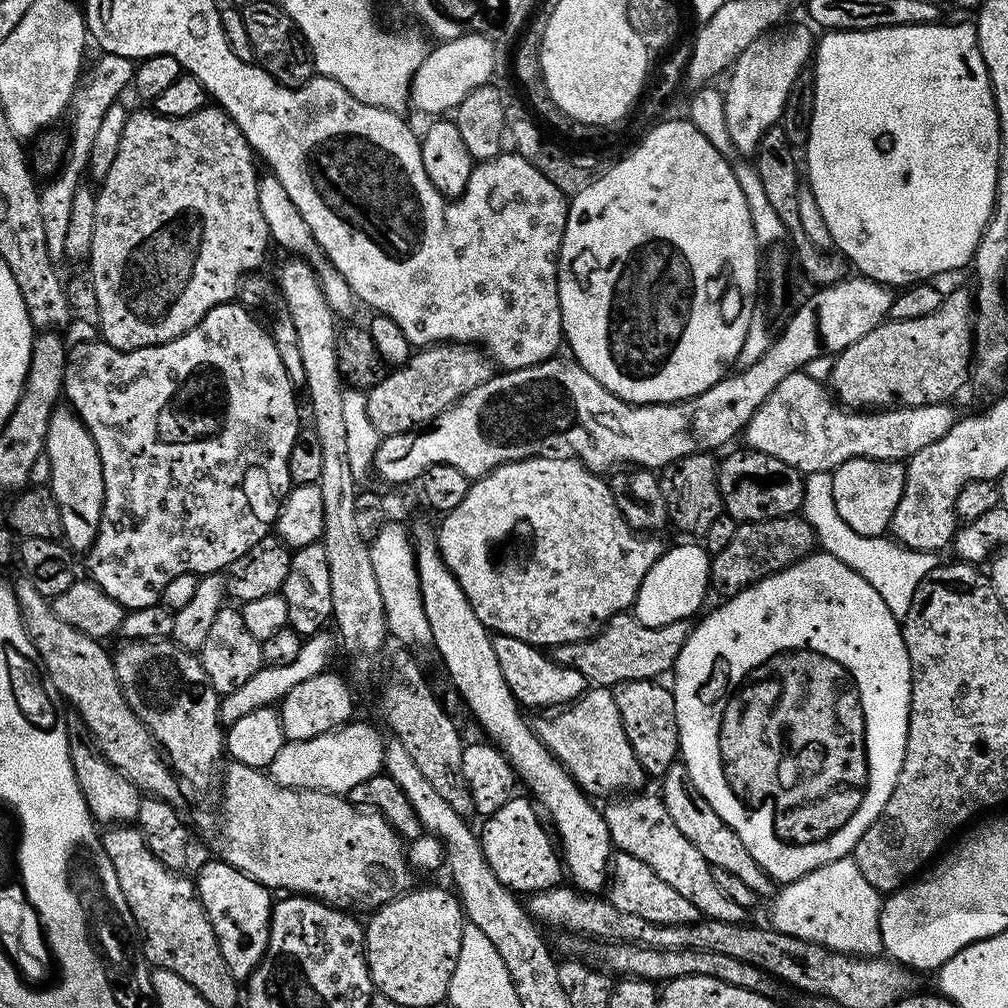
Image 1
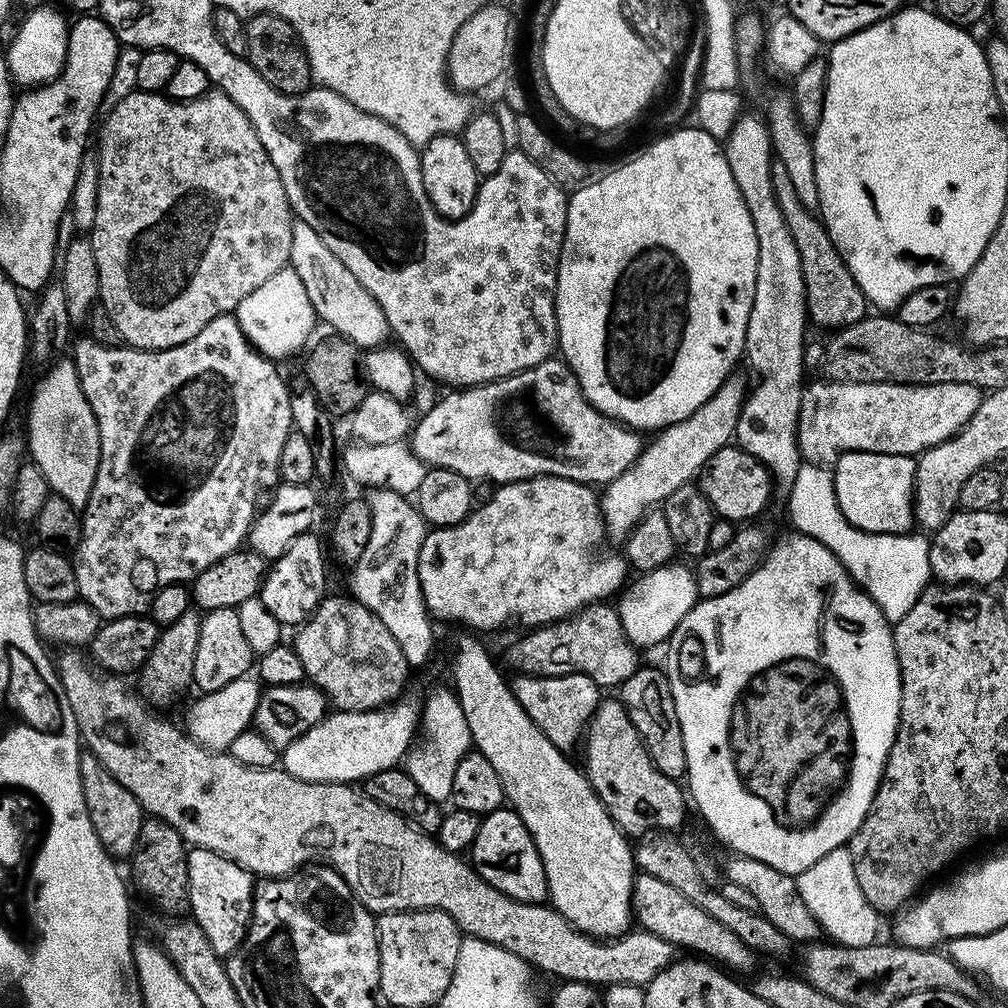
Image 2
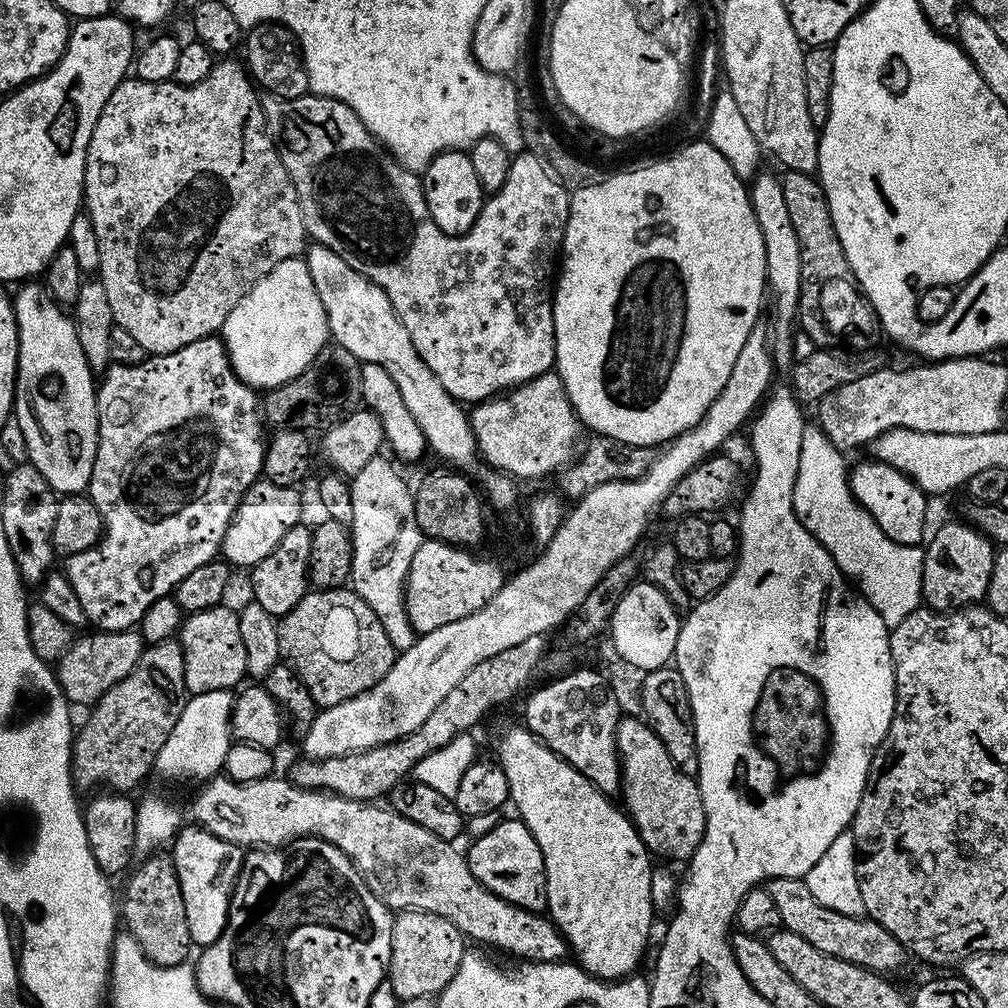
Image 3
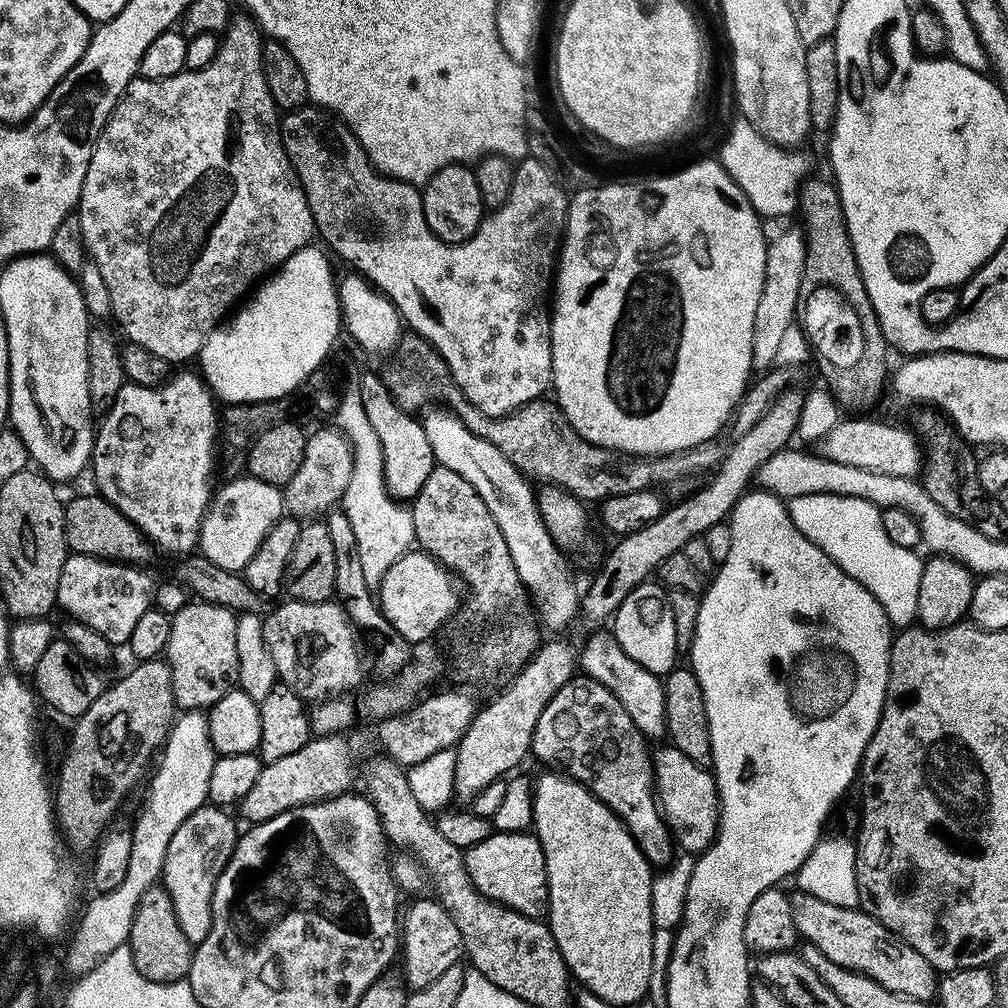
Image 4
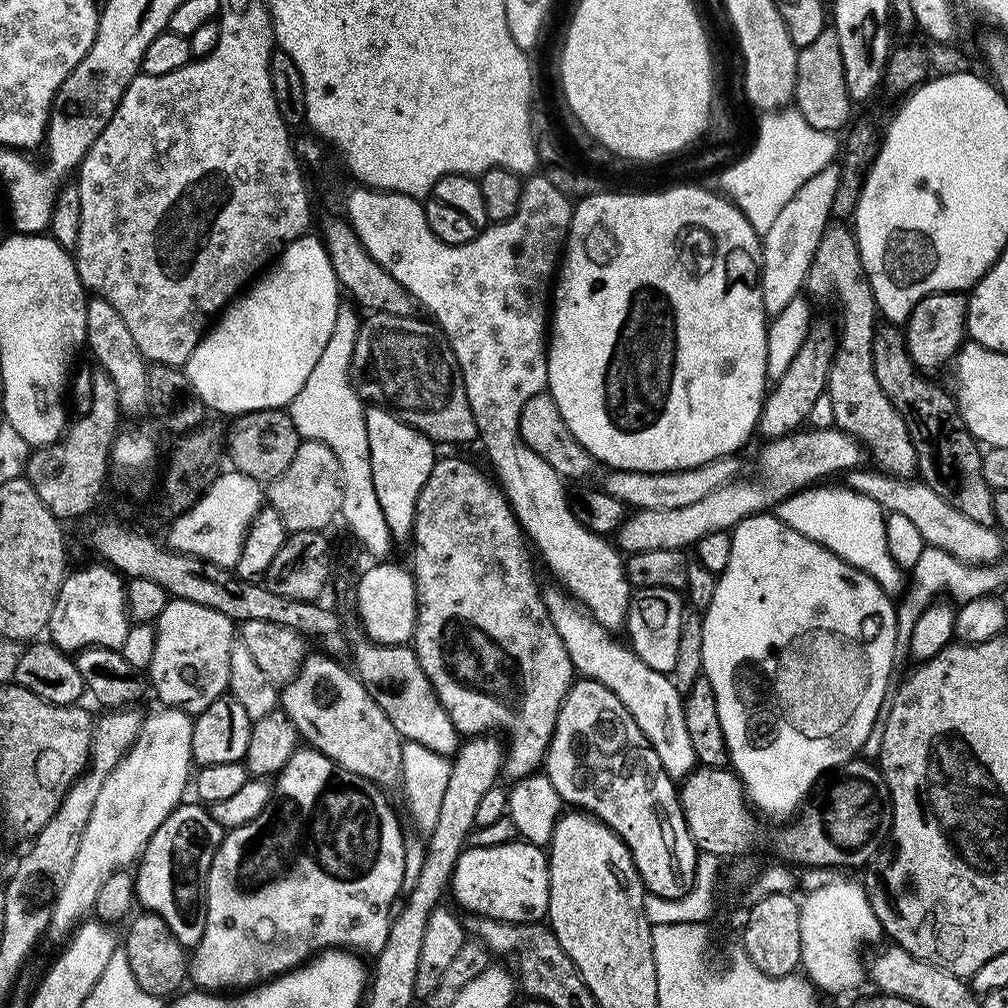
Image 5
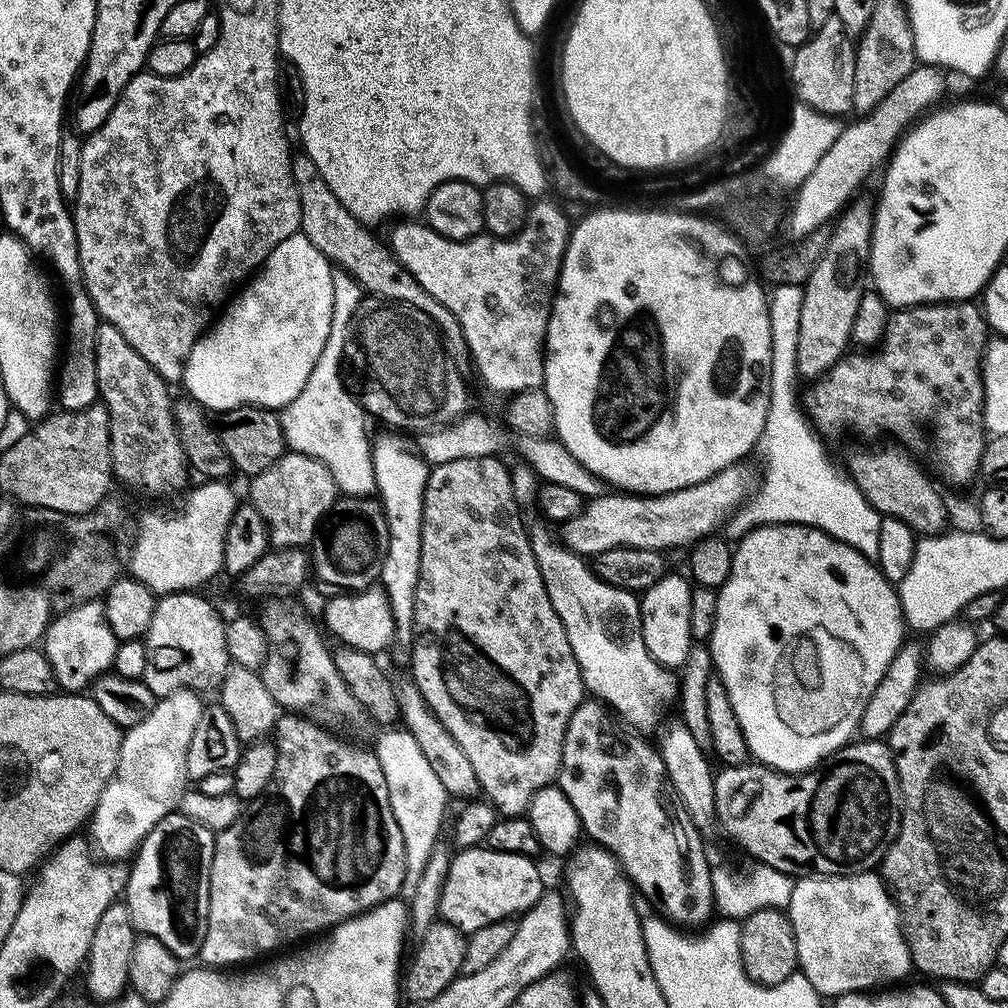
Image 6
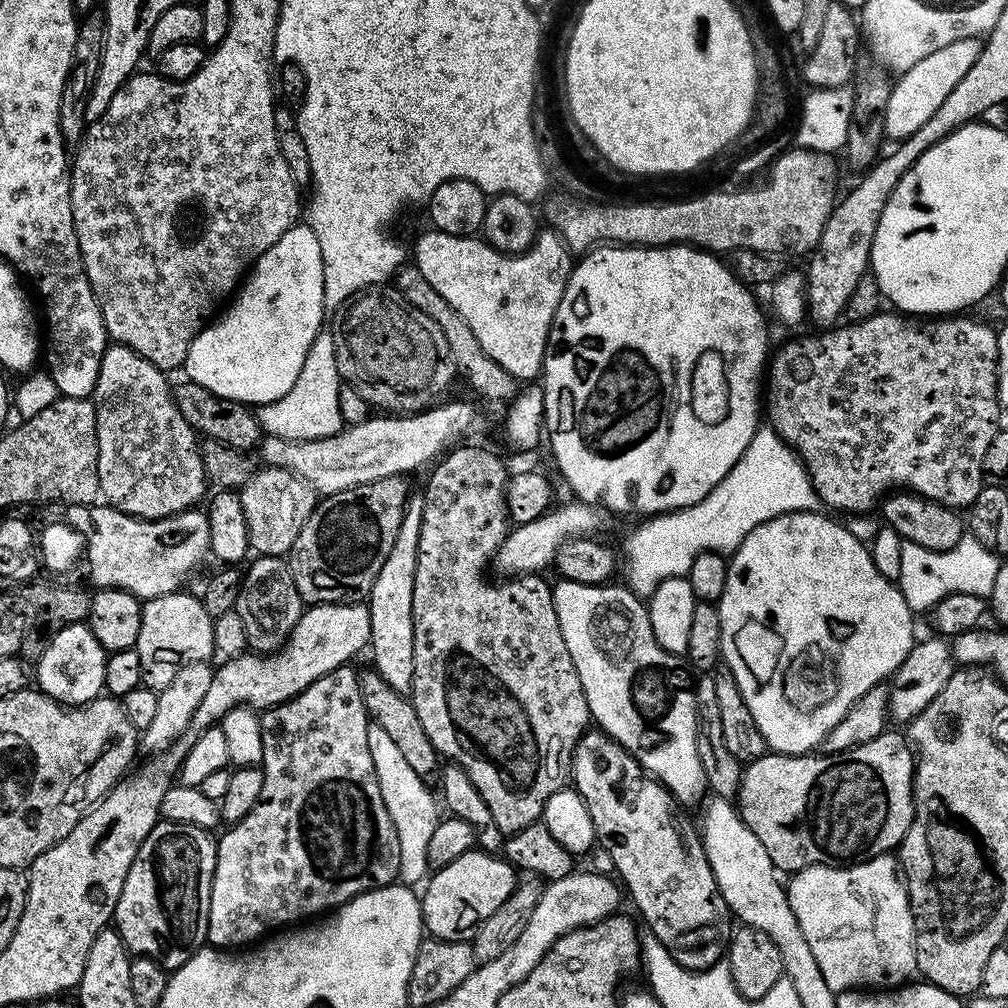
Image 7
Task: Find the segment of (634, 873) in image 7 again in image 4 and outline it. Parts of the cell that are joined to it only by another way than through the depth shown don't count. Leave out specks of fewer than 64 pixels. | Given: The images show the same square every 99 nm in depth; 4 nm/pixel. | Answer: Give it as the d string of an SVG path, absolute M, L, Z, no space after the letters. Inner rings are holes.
M580 674L566 682L550 698L546 710L542 710L538 726L534 726L531 755L593 792L628 827L648 863L667 866L674 860L674 841L672 831L660 815L647 743L622 702L602 682Z

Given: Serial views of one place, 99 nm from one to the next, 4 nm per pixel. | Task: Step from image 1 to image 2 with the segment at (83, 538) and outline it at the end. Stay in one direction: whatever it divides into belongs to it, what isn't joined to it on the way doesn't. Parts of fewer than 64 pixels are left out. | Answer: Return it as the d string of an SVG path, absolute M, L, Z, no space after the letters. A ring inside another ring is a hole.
M61 358L41 372L44 373L33 386L32 397L28 400L26 448L31 463L39 466L42 474L46 474L49 489L80 510L88 503L94 478L98 474L98 422L94 418L94 410L90 410L86 394L82 392L76 363L71 358Z

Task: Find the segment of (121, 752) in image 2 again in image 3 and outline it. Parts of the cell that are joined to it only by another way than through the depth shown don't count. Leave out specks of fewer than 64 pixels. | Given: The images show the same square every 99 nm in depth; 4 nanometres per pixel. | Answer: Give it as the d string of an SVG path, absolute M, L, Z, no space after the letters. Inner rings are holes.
M217 774L203 785L204 788L196 796L196 801L192 804L192 816L199 827L204 828L208 832L214 834L218 838L222 838L231 844L239 844L241 849L255 850L259 847L270 848L286 844L290 840L297 839L302 836L317 836L320 840L330 842L334 846L338 846L338 850L342 850L349 858L352 859L352 864L360 872L360 876L370 886L370 890L376 897L379 898L387 908L393 910L403 910L406 912L429 912L430 914L438 914L442 918L446 918L446 922L450 922L454 926L458 926L458 930L469 941L477 940L480 944L497 944L506 952L510 952L516 956L521 956L519 959L524 962L535 962L537 964L555 964L563 961L569 955L570 949L568 941L557 930L555 924L547 915L538 912L527 912L524 908L514 906L510 902L503 900L501 896L495 896L490 890L486 890L486 886L479 884L474 878L474 874L470 870L465 853L456 849L455 843L448 843L440 837L436 837L430 830L423 829L422 826L416 825L404 816L393 811L391 807L381 805L376 802L365 802L363 800L351 800L350 798L342 798L336 796L333 792L322 792L314 788L300 788L292 783L291 779L284 778L284 780L276 780L277 778L269 778L267 780L259 780L258 782L234 782L229 776Z

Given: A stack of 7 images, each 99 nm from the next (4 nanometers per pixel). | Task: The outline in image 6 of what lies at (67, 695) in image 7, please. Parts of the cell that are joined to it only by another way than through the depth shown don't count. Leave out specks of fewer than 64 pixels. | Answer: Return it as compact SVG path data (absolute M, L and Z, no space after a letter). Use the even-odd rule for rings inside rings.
M91 600L53 615L44 632L42 650L54 670L57 685L65 693L80 694L111 669L117 643L110 630L110 622L106 620L103 603Z

